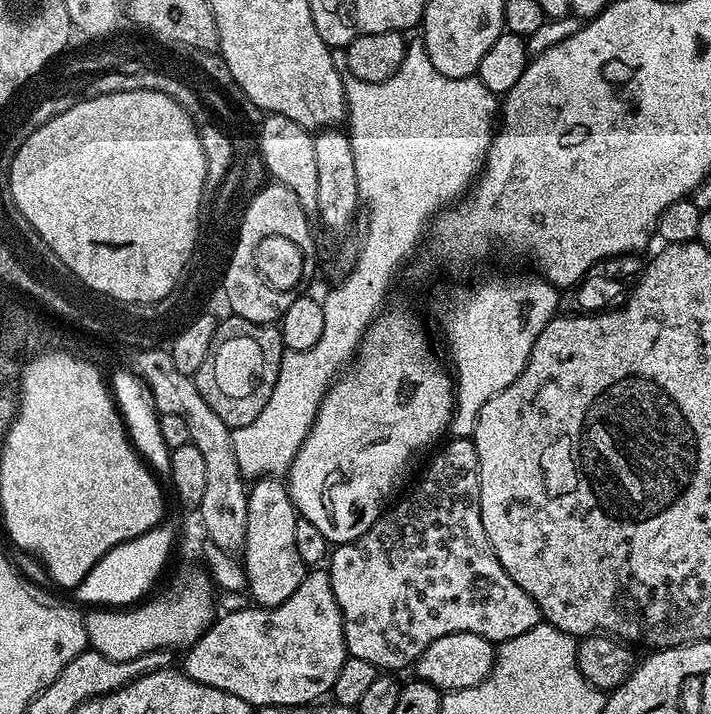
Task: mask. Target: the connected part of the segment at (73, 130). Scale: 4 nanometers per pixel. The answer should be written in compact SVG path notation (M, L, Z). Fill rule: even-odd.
M134 90L118 94L93 94L89 100L77 99L75 103L50 117L47 122L33 130L22 149L16 156L16 168L12 168L12 192L16 192L16 200L24 212L28 212L28 220L33 226L40 228L44 240L88 280L88 284L96 284L96 288L104 288L104 292L112 292L120 296L154 296L162 294L167 287L176 288L170 280L176 280L178 262L183 261L186 246L192 244L192 232L196 232L196 202L205 194L206 154L202 154L202 142L197 125L191 116L184 111L177 100L168 96L153 94L150 90Z

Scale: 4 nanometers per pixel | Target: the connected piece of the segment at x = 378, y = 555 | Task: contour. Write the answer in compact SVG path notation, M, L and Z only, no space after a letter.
M452 438L449 441L449 444L429 462L428 469L425 470L424 477L420 480L420 485L405 500L397 499L387 511L376 519L374 526L370 526L370 530L366 530L366 534L362 534L351 544L337 544L330 552L332 565L327 565L326 571L332 583L334 598L338 602L340 613L344 619L344 641L348 647L349 657L354 660L370 662L377 670L396 670L392 668L398 667L399 664L409 663L408 665L411 665L427 650L430 642L434 642L446 634L469 632L493 642L503 642L514 638L518 634L526 634L542 620L540 607L511 578L503 574L497 574L497 576L492 576L488 580L490 549L480 517L480 467L478 466L476 445L468 438Z

